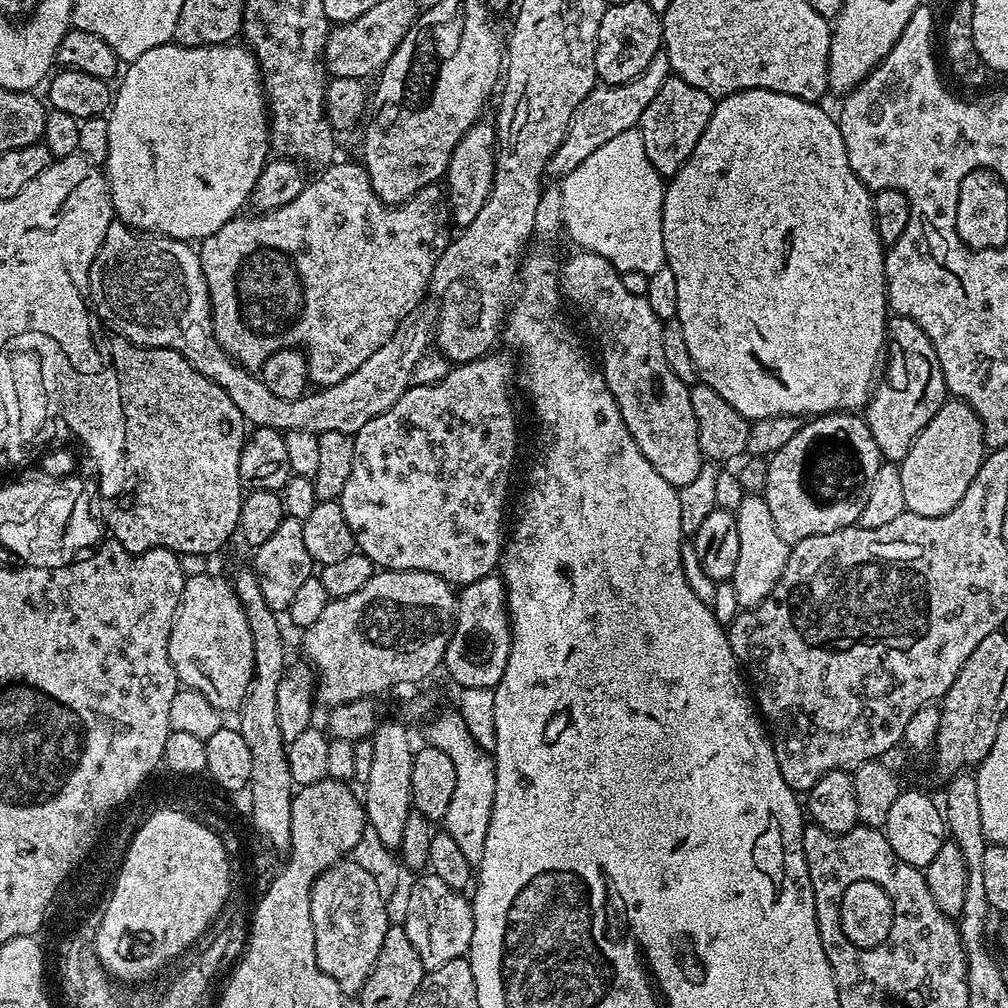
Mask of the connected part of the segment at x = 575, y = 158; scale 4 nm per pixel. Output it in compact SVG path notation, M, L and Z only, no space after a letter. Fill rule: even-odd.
M642 77L627 80L624 84L601 83L592 89L586 98L574 110L570 118L570 126L566 130L566 138L562 138L562 146L550 158L547 175L552 178L563 178L571 174L581 162L590 158L598 146L606 146L610 138L622 134L622 130L637 127L642 118Z

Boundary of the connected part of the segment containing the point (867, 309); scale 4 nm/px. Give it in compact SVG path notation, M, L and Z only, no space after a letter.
M751 88L717 99L702 138L698 138L690 158L667 181L664 190L664 259L666 266L674 270L674 279L678 282L676 319L682 322L682 334L686 334L690 358L694 358L699 379L718 390L718 394L722 394L722 398L726 398L726 402L730 402L730 406L734 406L734 410L738 410L738 414L745 416L749 422L771 416L803 417L804 412L815 418L837 410L863 409L868 403L870 389L886 348L890 315L884 281L886 245L878 238L872 209L873 193L850 166L839 123L833 117L831 120L820 107L819 103L765 88Z

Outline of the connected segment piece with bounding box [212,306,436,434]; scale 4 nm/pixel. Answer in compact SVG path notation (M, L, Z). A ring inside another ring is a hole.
M421 306L414 309L394 330L386 346L378 346L358 370L354 370L342 382L329 388L309 391L299 400L278 398L265 385L263 379L256 380L251 371L239 366L228 368L225 364L212 364L218 383L230 394L233 402L249 425L258 428L278 428L281 430L310 430L317 434L324 431L342 431L354 434L366 426L378 414L390 410L394 402L413 383L412 371L420 364L420 359L428 352L428 344L433 343L436 327L435 311Z

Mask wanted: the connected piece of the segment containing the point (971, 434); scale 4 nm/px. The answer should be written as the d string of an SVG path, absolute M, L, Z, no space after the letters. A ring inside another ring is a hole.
M955 398L945 399L934 418L918 434L910 454L899 461L906 509L923 516L946 514L966 494L986 455L984 427L969 404Z

